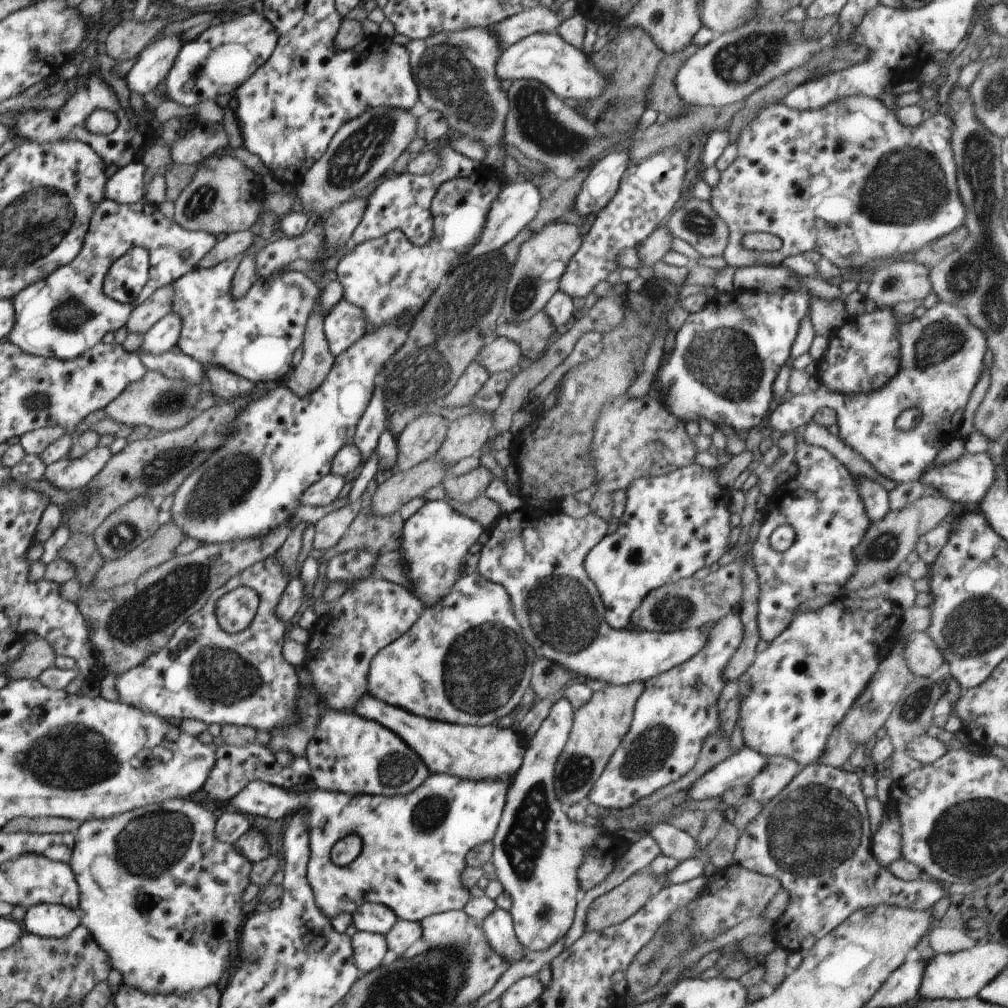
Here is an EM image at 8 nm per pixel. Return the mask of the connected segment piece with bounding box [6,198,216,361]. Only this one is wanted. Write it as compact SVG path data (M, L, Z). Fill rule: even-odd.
M105 198L102 204L95 209L94 218L90 224L90 232L87 233L82 252L70 264L60 266L50 277L35 285L28 286L13 297L15 307L15 326L11 334L6 338L12 344L20 347L20 350L28 354L40 355L48 358L72 361L82 356L93 346L104 342L104 336L110 332L116 332L126 325L131 318L136 306L140 306L156 290L162 289L164 285L171 284L184 274L190 273L192 269L200 266L203 258L207 256L216 246L216 235L204 231L184 230L176 221L166 218L164 214L149 202L137 202L134 205L123 205ZM134 246L146 248L152 260L150 277L142 288L138 297L130 304L121 304L108 297L102 291L104 276L110 266Z

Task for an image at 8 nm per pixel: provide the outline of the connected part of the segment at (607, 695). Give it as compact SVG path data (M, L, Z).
M631 682L622 686L607 684L606 688L595 686L592 698L575 710L572 730L558 757L554 774L556 796L565 807L588 799L591 788L628 732L636 701L644 692L644 687L643 682Z

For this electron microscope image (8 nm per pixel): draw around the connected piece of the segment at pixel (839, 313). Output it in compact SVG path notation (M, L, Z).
M808 292L810 296L809 315L816 335L830 338L836 334L840 326L844 326L849 318L846 308L844 308L844 298L838 298L834 302L826 302L822 298L816 298Z

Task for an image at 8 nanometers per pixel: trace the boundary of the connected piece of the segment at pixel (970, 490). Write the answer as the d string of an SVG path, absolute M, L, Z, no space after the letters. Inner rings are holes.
M965 451L958 460L950 462L946 466L934 466L934 462L932 462L926 472L920 476L918 482L930 486L930 488L936 488L942 496L953 502L971 505L982 502L986 490L990 490L994 484L994 476L996 476L996 464L992 462L992 458L988 456L987 452L972 454Z

